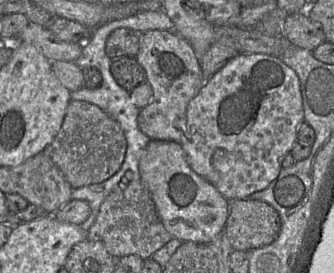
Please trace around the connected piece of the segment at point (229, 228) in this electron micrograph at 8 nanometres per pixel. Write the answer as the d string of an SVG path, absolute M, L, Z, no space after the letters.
M229 200L224 227L233 250L249 251L272 243L279 234L281 220L268 203L253 200Z

